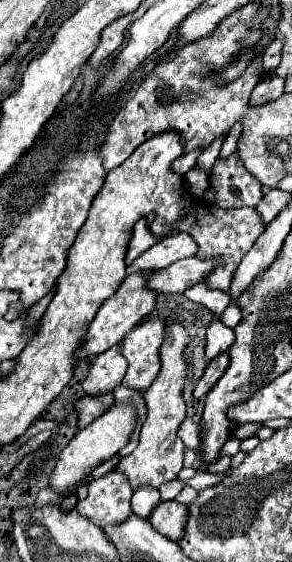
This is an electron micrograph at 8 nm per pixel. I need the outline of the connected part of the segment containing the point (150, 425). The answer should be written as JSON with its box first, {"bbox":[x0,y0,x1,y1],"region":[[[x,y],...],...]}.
{"bbox":[114,320,190,490],"region":[[[168,320],[166,324],[168,324],[168,338],[162,344],[162,370],[154,380],[154,384],[144,392],[148,418],[140,430],[140,444],[132,454],[124,456],[114,468],[114,472],[122,472],[128,478],[134,490],[140,486],[158,488],[160,484],[174,480],[182,470],[182,460],[184,460],[184,442],[178,438],[178,428],[180,422],[186,418],[186,406],[182,400],[186,362],[182,350],[190,342],[190,336],[180,324],[174,324],[172,320]]]}

